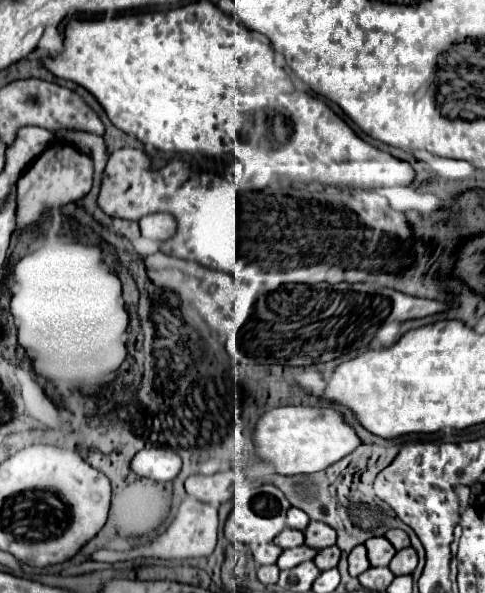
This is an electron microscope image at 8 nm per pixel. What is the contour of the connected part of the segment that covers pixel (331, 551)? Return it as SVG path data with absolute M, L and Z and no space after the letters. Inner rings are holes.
M333 545L333 547L321 549L313 561L315 561L315 565L317 565L321 571L327 571L327 569L337 567L337 563L339 563L339 555L341 555L341 551Z

